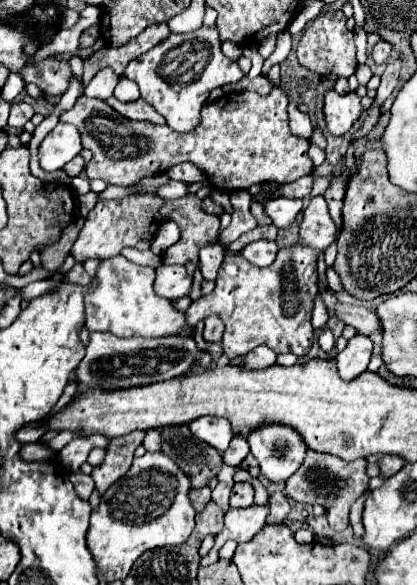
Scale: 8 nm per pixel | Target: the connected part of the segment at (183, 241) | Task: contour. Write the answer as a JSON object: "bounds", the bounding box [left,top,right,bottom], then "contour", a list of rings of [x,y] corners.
{"bounds":[161,196,219,276],"contour":[[[187,196],[187,198],[179,198],[179,200],[169,200],[163,208],[161,208],[161,216],[169,218],[173,222],[177,222],[177,226],[181,228],[181,238],[177,244],[169,246],[163,254],[163,262],[165,264],[183,264],[189,274],[193,276],[197,270],[197,262],[199,262],[199,250],[207,244],[215,244],[219,240],[219,218],[213,214],[207,214],[201,210],[201,200],[197,196]]]}

